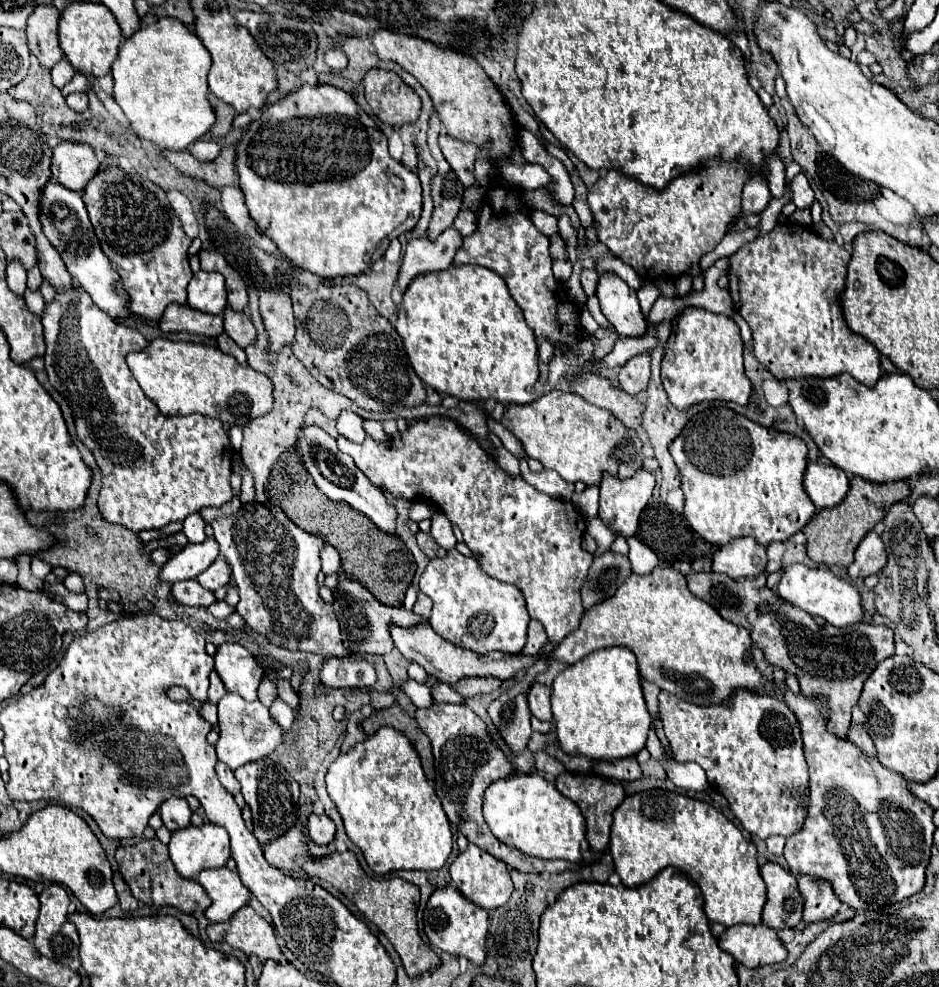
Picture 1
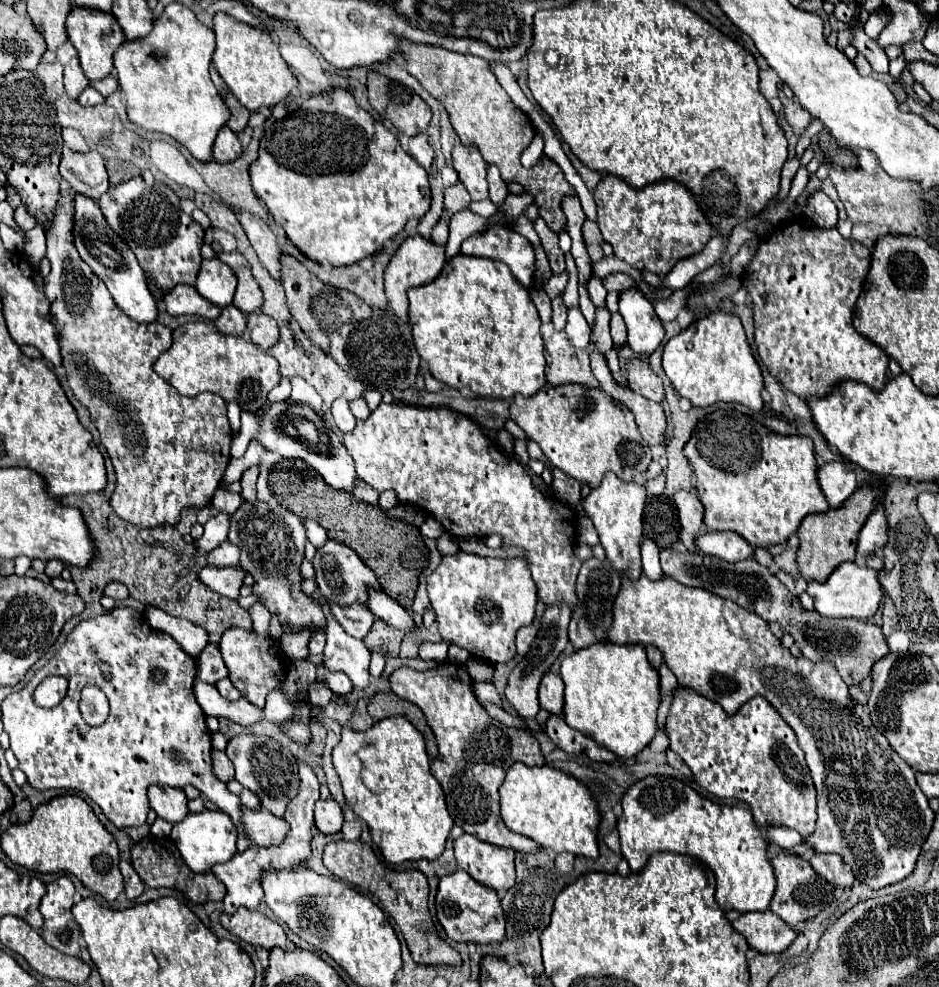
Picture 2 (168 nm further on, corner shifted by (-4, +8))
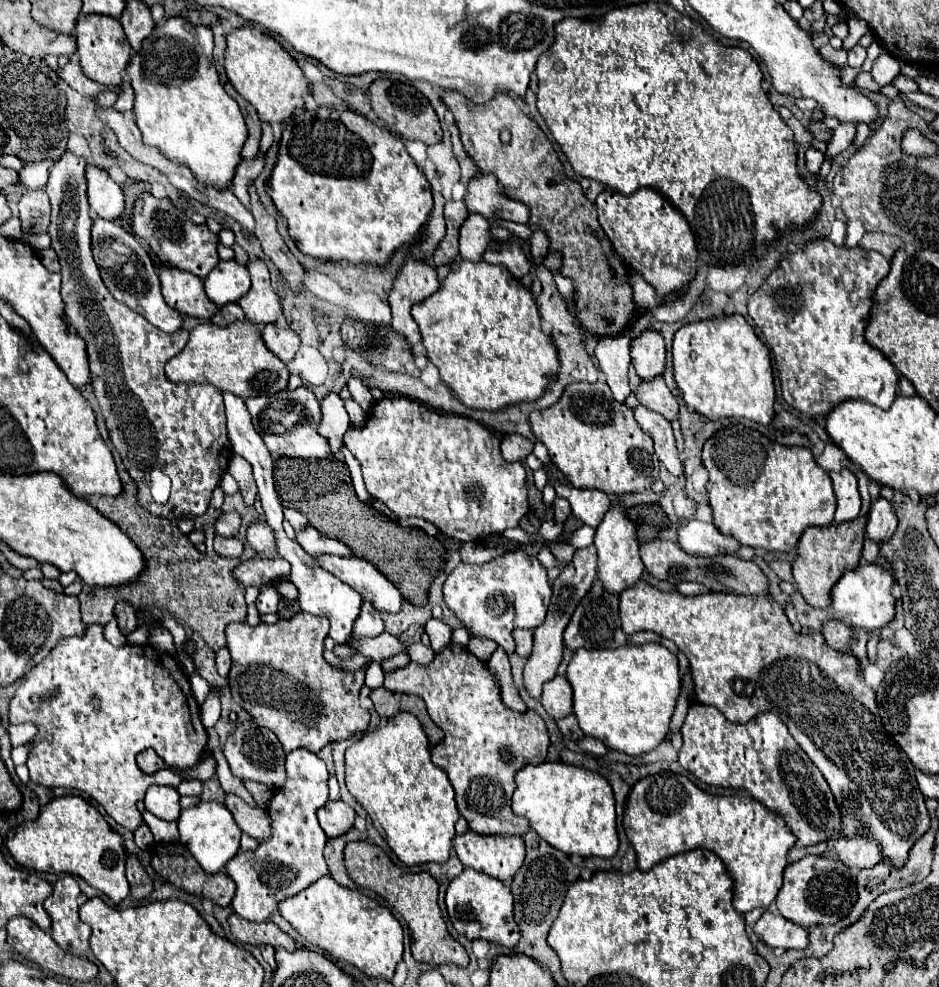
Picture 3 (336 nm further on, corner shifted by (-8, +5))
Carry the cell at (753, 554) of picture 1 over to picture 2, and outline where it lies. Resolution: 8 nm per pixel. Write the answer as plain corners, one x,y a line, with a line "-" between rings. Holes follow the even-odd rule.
705,532
697,538
699,550
709,556
717,556
725,562
741,562
751,560
755,548
739,534
733,532

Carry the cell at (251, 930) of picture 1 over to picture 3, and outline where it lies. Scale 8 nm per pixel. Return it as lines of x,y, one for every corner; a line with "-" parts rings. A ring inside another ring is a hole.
237,913
229,917
231,933
237,941
249,943
249,945
273,945
273,947
285,947
287,951
295,951
295,941
283,933
273,921
265,923
253,923
253,921
243,921

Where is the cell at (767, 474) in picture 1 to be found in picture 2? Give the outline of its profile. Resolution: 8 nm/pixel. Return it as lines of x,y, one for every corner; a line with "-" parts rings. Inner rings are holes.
731,410
707,414
683,448
695,476
697,496
705,506
705,528
731,530
753,546
783,544
807,514
829,510
817,484
813,440
771,432
751,416

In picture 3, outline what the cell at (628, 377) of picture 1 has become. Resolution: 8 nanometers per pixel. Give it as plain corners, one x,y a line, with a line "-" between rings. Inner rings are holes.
657,377
657,379
649,381
649,383
643,381
639,385
635,397
637,397
637,401
643,407
647,407
647,409
651,409
651,411
655,411
659,415
663,415
667,421
673,421
679,415
677,401
675,401
673,393
669,391
669,387
665,385
663,377

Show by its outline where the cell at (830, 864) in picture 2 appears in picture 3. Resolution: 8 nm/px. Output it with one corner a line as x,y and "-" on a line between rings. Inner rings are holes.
857,833
855,837
839,837
833,849
837,851
839,861
843,861
847,867
857,869
873,867
883,859
879,843
869,833

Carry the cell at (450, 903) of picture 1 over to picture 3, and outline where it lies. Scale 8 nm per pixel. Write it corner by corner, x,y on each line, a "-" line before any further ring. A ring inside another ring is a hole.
465,869
455,881
449,883
445,903
451,923
459,935
469,939
485,939
505,947
517,945
521,933
513,915
513,895
505,883
499,883
497,879
475,869

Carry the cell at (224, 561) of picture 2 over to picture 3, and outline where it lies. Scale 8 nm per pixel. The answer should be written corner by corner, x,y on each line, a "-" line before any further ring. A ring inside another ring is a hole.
215,535
215,551
221,557
239,557
243,553
243,543
237,537
219,537
219,535

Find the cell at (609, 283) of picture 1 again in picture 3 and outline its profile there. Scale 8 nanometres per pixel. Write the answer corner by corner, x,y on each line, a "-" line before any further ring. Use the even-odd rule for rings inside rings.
643,331
631,341
631,363
643,381
661,377
665,371
665,341
657,331

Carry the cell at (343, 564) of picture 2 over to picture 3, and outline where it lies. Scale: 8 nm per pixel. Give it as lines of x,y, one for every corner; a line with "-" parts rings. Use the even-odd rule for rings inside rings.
307,525
301,533
295,533
295,537
297,537
297,543
313,557
317,557
319,553
329,553
329,555
339,555
339,557
351,557
353,555
347,545
325,537
313,525

